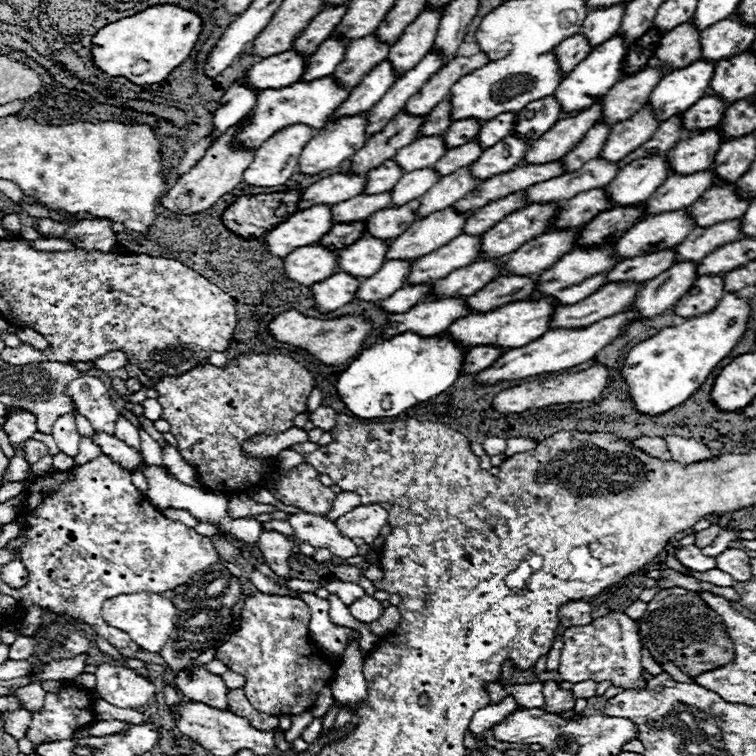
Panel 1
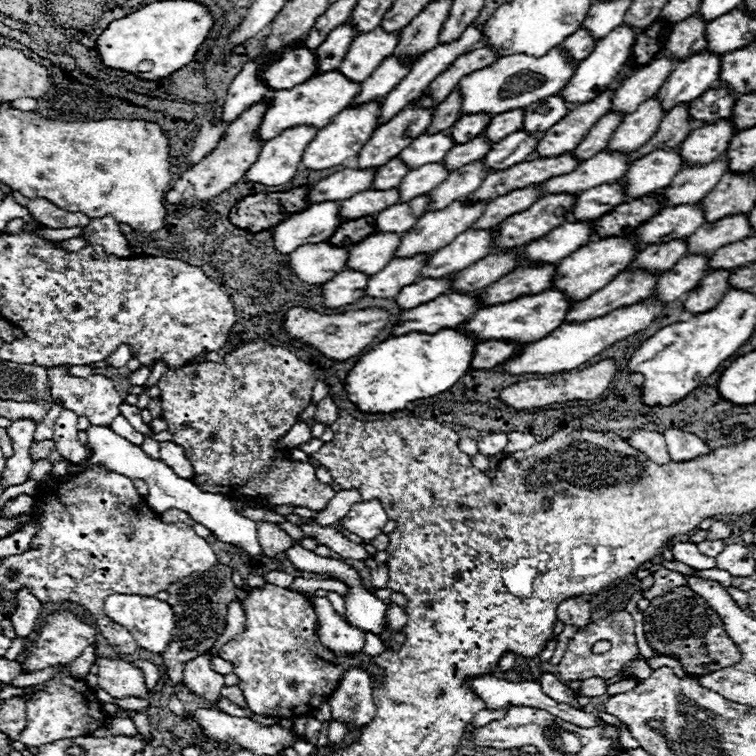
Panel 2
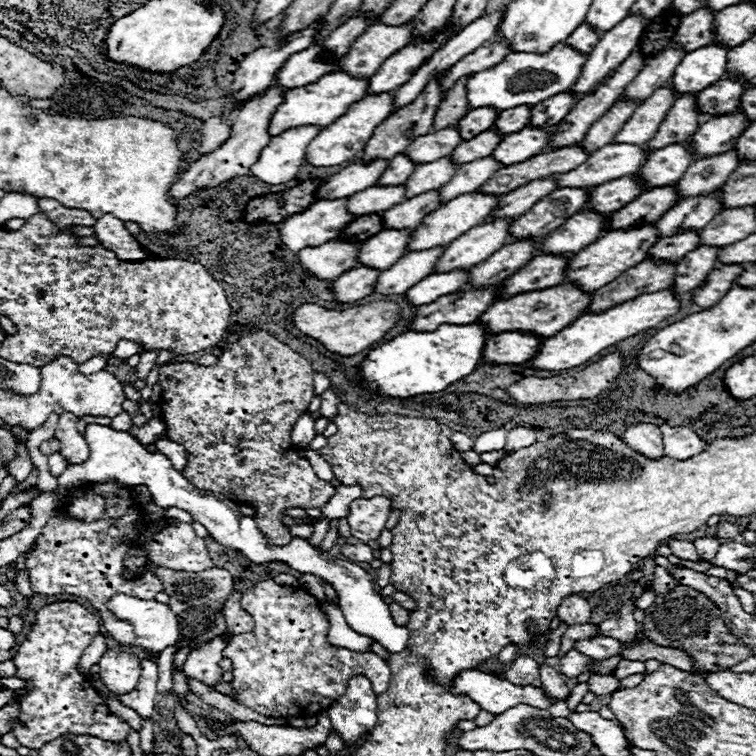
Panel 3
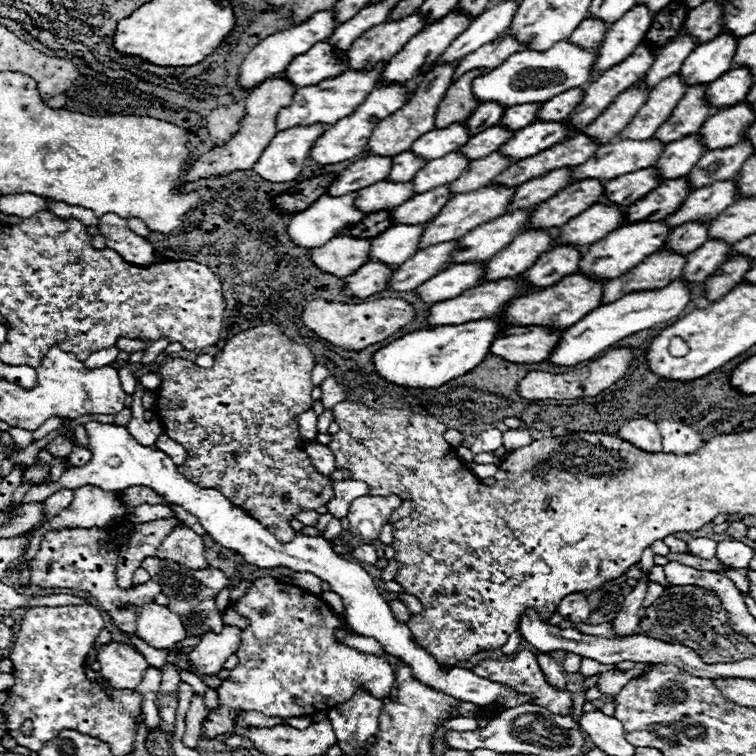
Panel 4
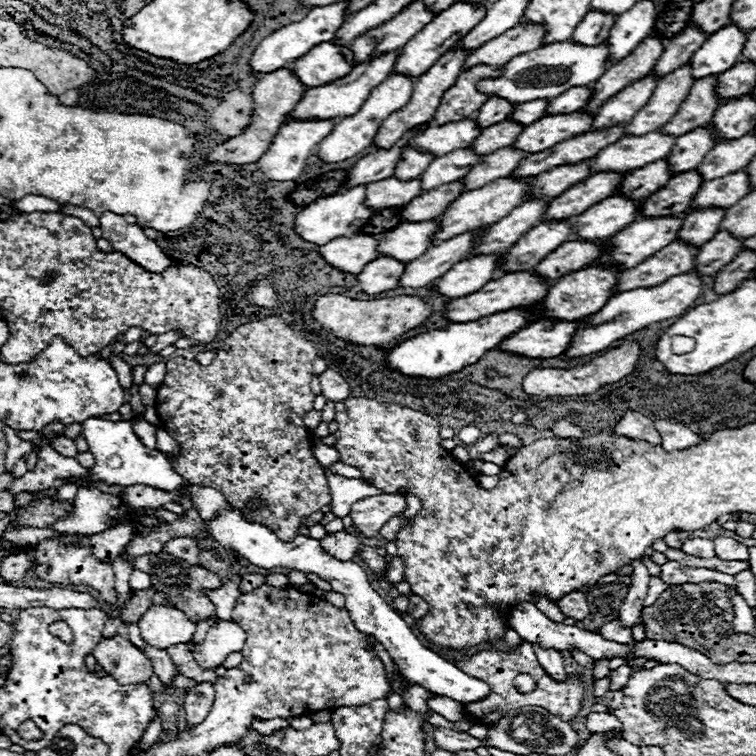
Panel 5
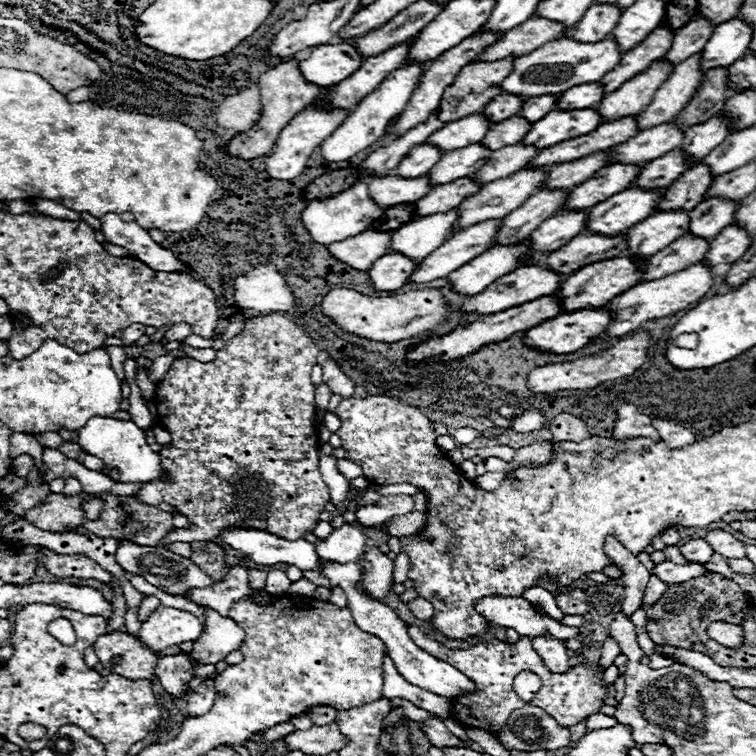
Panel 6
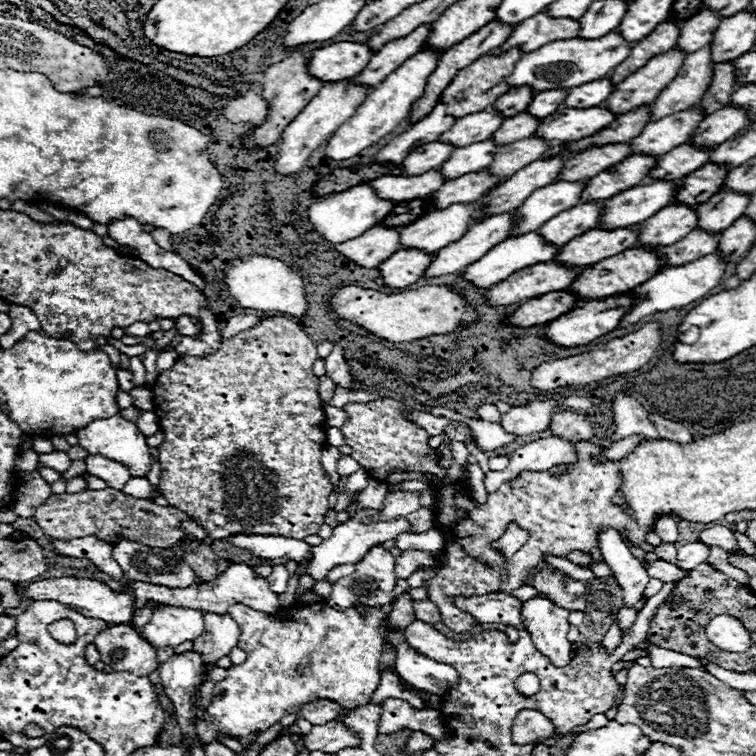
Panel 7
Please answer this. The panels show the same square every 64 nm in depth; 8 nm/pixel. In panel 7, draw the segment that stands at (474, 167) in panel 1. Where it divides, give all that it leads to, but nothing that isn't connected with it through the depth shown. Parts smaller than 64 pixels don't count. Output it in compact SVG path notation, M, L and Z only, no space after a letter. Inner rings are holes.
M600 106L594 108L560 108L550 118L542 118L538 130L534 132L536 138L544 138L548 142L570 142L580 140L586 136L596 134L604 126L608 126L616 116Z

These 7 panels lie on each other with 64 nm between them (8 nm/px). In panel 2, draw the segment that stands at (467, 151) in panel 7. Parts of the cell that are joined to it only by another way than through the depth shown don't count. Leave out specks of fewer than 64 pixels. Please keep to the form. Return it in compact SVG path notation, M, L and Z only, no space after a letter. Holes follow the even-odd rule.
M438 162L434 166L422 166L422 170L410 170L406 178L402 178L398 190L400 190L400 202L408 202L416 196L428 194L432 188L436 188L442 180L448 178L448 170Z

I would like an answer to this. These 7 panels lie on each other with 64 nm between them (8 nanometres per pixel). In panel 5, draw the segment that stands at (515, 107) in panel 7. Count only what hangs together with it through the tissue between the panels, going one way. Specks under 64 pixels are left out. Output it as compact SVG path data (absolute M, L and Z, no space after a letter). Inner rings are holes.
M488 98L486 104L482 104L478 114L474 116L474 120L480 128L488 128L506 120L512 114L512 108L514 106L510 106L510 102L502 102L502 98Z

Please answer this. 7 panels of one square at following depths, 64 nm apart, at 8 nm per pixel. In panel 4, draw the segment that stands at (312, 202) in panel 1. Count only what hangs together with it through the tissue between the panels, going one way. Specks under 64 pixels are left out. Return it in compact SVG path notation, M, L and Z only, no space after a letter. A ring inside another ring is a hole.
M362 158L350 164L346 170L342 170L334 182L328 186L328 196L342 196L348 192L362 190L370 184L376 184L378 180L384 180L392 168L392 158Z

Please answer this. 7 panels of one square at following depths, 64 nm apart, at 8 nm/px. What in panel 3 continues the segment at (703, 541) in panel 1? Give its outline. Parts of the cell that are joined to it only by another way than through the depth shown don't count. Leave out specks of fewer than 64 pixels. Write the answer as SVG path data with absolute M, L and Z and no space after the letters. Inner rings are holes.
M718 522L716 524L716 536L718 538L734 538L738 534L740 534L738 528L734 524L730 524L730 522Z

